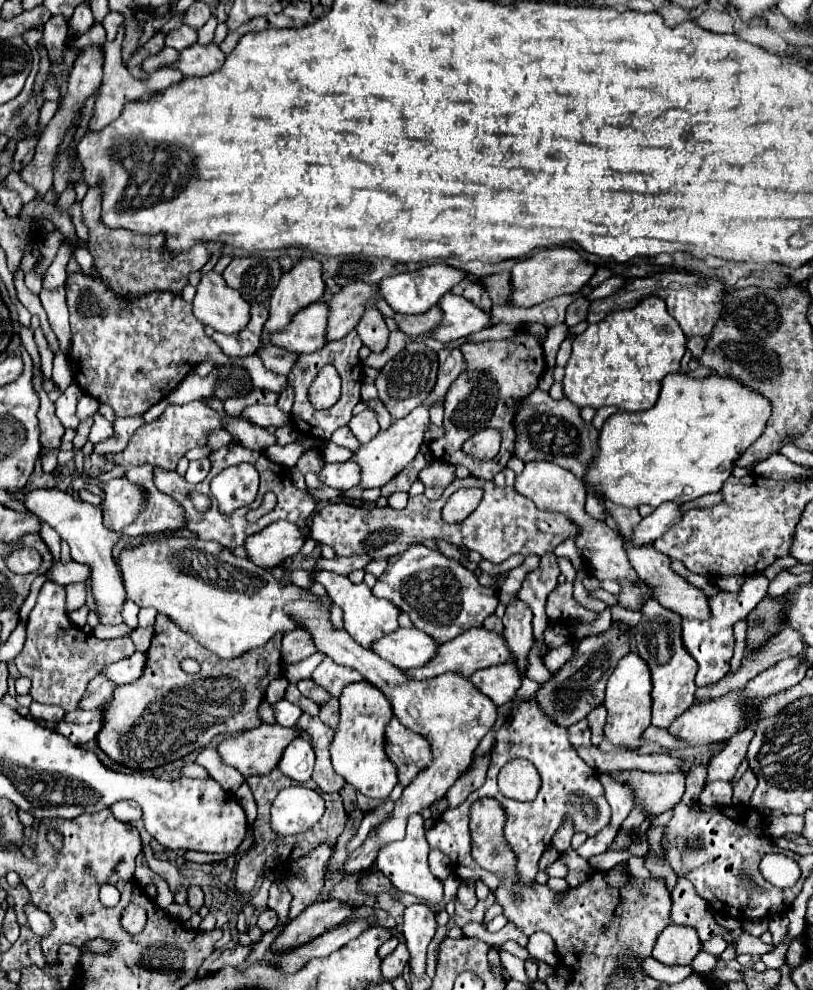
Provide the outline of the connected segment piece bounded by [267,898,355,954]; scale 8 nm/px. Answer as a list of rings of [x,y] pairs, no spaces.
[[[329,898],[329,900],[307,906],[295,920],[291,920],[285,926],[285,930],[273,942],[267,954],[275,954],[291,946],[301,946],[303,942],[309,942],[309,938],[317,938],[319,934],[347,922],[353,910],[355,910],[353,904],[347,904],[337,898]]]

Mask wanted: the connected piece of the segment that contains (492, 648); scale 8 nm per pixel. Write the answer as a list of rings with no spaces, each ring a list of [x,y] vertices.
[[[485,628],[479,630],[467,630],[467,634],[461,634],[459,638],[453,638],[451,642],[445,642],[443,646],[437,648],[437,654],[431,662],[415,668],[415,670],[405,670],[411,680],[425,680],[425,678],[435,678],[445,672],[457,672],[465,678],[469,678],[473,672],[497,664],[505,664],[511,660],[511,654],[507,654],[507,646],[499,634],[487,632]]]

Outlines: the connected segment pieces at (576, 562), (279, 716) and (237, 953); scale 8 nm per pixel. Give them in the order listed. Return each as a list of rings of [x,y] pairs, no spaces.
[[[567,540],[565,546],[559,546],[559,548],[555,548],[553,552],[555,552],[557,558],[567,558],[567,560],[571,560],[571,564],[573,564],[573,568],[575,568],[577,572],[585,572],[585,560],[583,560],[583,554],[579,552],[579,548],[575,546],[575,542]]]
[[[279,700],[273,704],[273,714],[279,726],[295,726],[297,718],[301,716],[301,708],[287,700]]]
[[[237,944],[237,946],[231,948],[231,950],[223,950],[223,954],[209,966],[207,974],[213,974],[215,970],[219,972],[219,970],[223,970],[223,968],[227,968],[227,966],[237,966],[237,964],[241,964],[241,962],[249,956],[249,952],[251,952],[251,946],[241,946],[241,944]]]

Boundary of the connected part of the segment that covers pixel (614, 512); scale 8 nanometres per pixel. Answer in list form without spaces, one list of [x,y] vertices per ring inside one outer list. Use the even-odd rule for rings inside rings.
[[[605,502],[605,504],[607,504],[607,512],[611,514],[611,518],[617,520],[623,536],[631,534],[631,526],[637,526],[641,522],[641,516],[639,516],[637,510],[627,510],[627,508],[621,508],[621,506],[611,506],[611,502]]]

